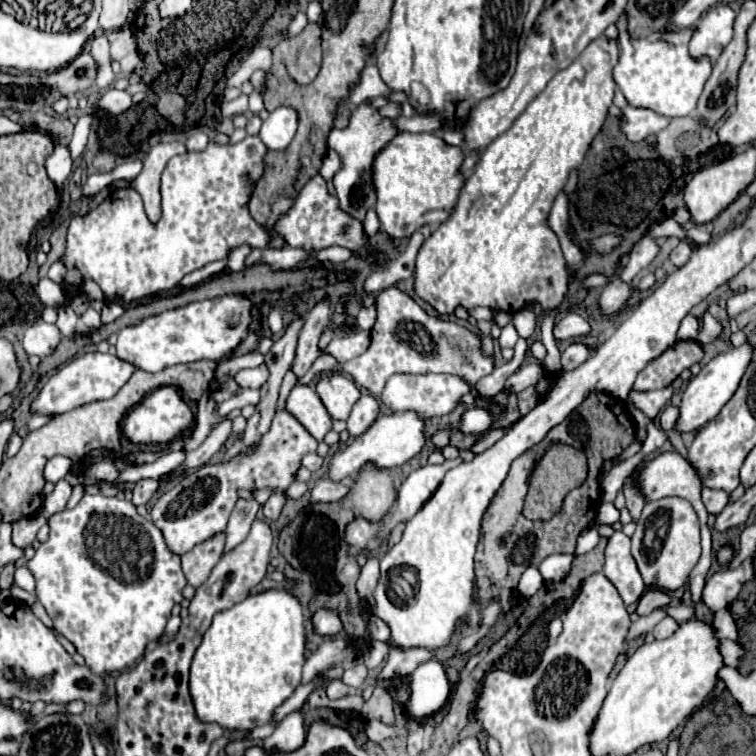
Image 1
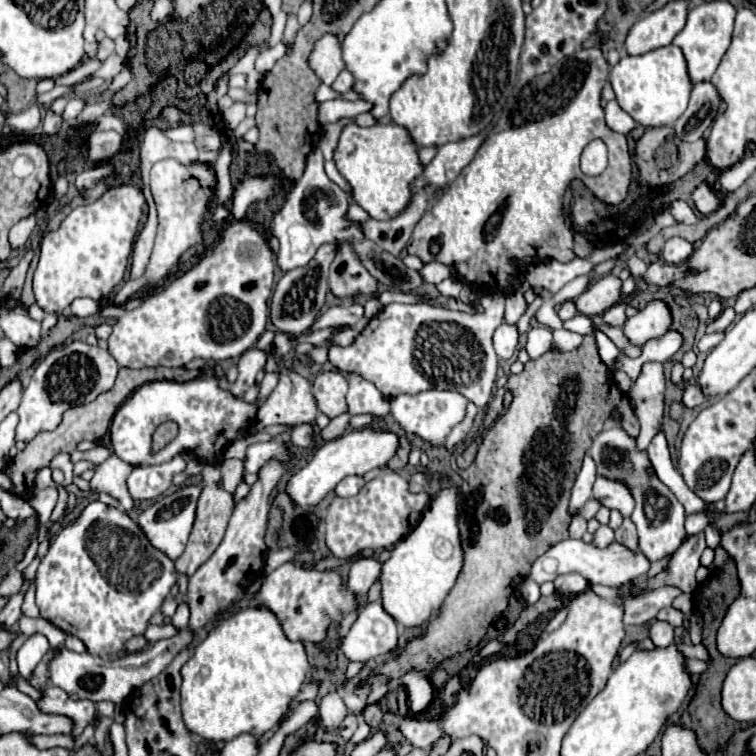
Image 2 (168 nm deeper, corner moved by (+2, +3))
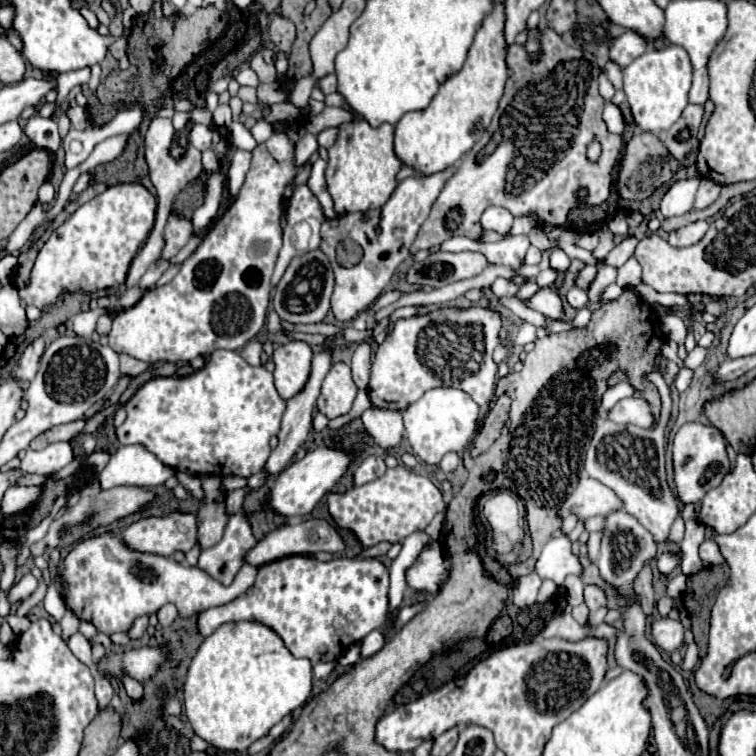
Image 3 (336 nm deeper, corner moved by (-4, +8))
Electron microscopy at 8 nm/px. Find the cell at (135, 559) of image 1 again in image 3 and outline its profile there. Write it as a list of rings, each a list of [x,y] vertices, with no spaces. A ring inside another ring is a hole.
[[[117,535],[89,537],[73,545],[63,561],[63,581],[65,581],[65,603],[81,619],[91,621],[101,633],[125,633],[133,619],[153,613],[165,603],[173,603],[183,617],[191,617],[203,609],[227,605],[237,599],[255,583],[257,569],[253,565],[243,565],[235,581],[225,587],[211,579],[199,567],[183,565],[171,557],[147,555],[131,551]]]

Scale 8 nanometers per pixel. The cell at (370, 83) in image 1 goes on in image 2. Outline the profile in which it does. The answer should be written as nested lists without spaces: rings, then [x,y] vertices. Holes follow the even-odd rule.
[[[341,72],[339,76],[337,76],[337,80],[333,82],[333,86],[331,86],[333,90],[337,90],[337,92],[341,92],[341,94],[345,94],[345,92],[349,92],[349,90],[353,90],[353,76],[349,76],[349,72]]]

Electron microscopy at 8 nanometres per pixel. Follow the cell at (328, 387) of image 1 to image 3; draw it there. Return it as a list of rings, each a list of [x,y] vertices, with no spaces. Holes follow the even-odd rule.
[[[335,363],[323,381],[321,395],[317,399],[317,409],[327,419],[335,419],[339,415],[349,413],[355,395],[357,395],[357,385],[351,379],[349,365]]]

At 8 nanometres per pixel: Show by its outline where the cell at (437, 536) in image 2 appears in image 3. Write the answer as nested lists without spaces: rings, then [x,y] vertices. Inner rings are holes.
[[[439,541],[427,543],[415,565],[407,571],[407,585],[413,591],[437,593],[449,575],[449,559],[441,549]]]

